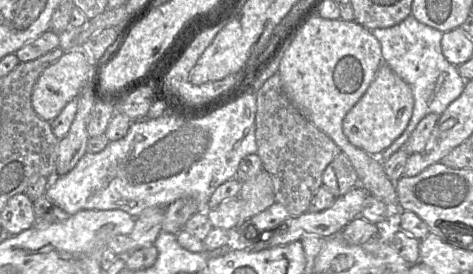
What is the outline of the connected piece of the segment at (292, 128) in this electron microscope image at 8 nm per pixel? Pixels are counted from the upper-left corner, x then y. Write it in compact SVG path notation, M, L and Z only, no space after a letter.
M278 73L267 79L256 93L256 105L257 154L263 163L263 169L272 179L275 201L283 205L291 216L299 216L308 211L313 196L322 185L323 171L341 150L328 135L315 127L292 103L283 88Z

